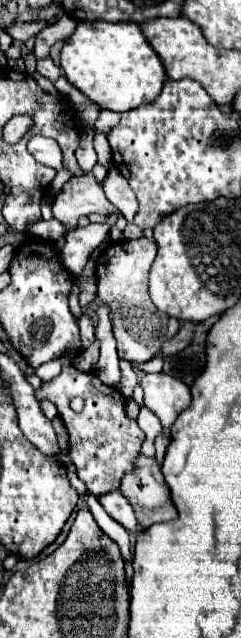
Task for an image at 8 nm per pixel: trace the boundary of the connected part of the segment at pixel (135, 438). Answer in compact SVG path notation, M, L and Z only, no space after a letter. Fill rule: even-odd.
M63 365L61 373L55 379L43 383L35 391L35 399L47 399L57 407L59 417L69 431L69 457L75 463L79 479L85 483L87 491L99 497L103 493L119 489L121 477L131 471L141 443L145 441L145 433L139 429L137 421L129 419L125 413L123 395L117 389L103 385L93 373L81 375L81 371L77 371L73 365ZM71 397L83 399L85 407L81 413L71 411Z

